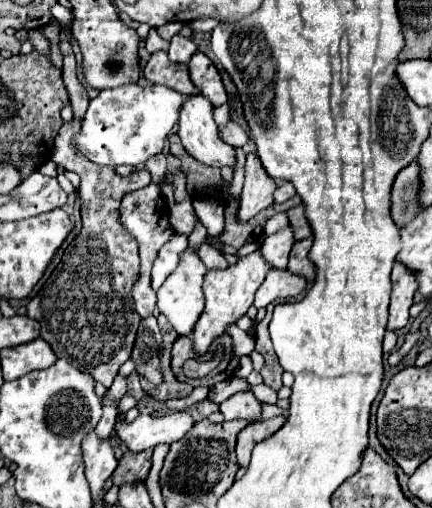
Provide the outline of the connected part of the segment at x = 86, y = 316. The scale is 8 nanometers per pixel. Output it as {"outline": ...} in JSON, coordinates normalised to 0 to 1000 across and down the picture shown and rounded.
{"outline":[[[174,230],[141,246],[141,254],[127,270],[127,293],[123,293],[118,313],[132,325],[146,325],[155,337],[169,337],[188,348],[183,384],[188,384],[192,447],[188,447],[183,463],[150,486],[146,506],[141,506],[137,522],[123,530],[123,537],[113,541],[113,549],[67,589],[63,624],[90,632],[95,667],[104,667],[118,679],[123,695],[137,707],[150,707],[155,715],[164,715],[174,726],[183,726],[192,734],[206,734],[225,754],[234,754],[238,762],[252,766],[275,722],[303,703],[317,640],[326,632],[322,616],[313,616],[308,581],[303,581],[303,565],[322,549],[317,474],[303,467],[303,459],[294,459],[294,451],[285,451],[285,443],[275,435],[275,400],[285,392],[285,380],[303,380],[303,376],[317,376],[317,372],[345,364],[350,344],[340,341],[340,333],[317,333],[303,344],[285,348],[285,344],[271,344],[266,333],[248,333],[248,329],[211,325],[206,317],[192,317],[192,309],[183,309],[174,301],[174,293],[164,293],[164,270],[183,258],[183,246],[188,246],[188,238]]]}

